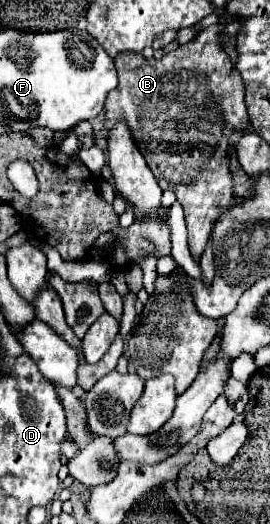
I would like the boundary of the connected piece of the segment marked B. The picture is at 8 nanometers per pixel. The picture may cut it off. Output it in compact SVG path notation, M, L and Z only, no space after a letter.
M222 23L206 27L196 39L184 43L180 49L166 53L160 61L144 59L142 53L120 53L116 55L114 63L118 69L120 83L106 99L106 119L104 119L104 133L108 133L118 121L124 121L136 141L136 147L144 155L150 171L154 173L160 187L176 187L174 193L184 207L184 217L188 225L188 245L196 259L200 259L208 237L212 233L214 223L224 213L224 207L232 205L234 201L234 183L232 173L228 167L228 147L230 135L236 131L244 131L250 123L248 107L244 101L244 83L234 69L228 53L222 49Z

